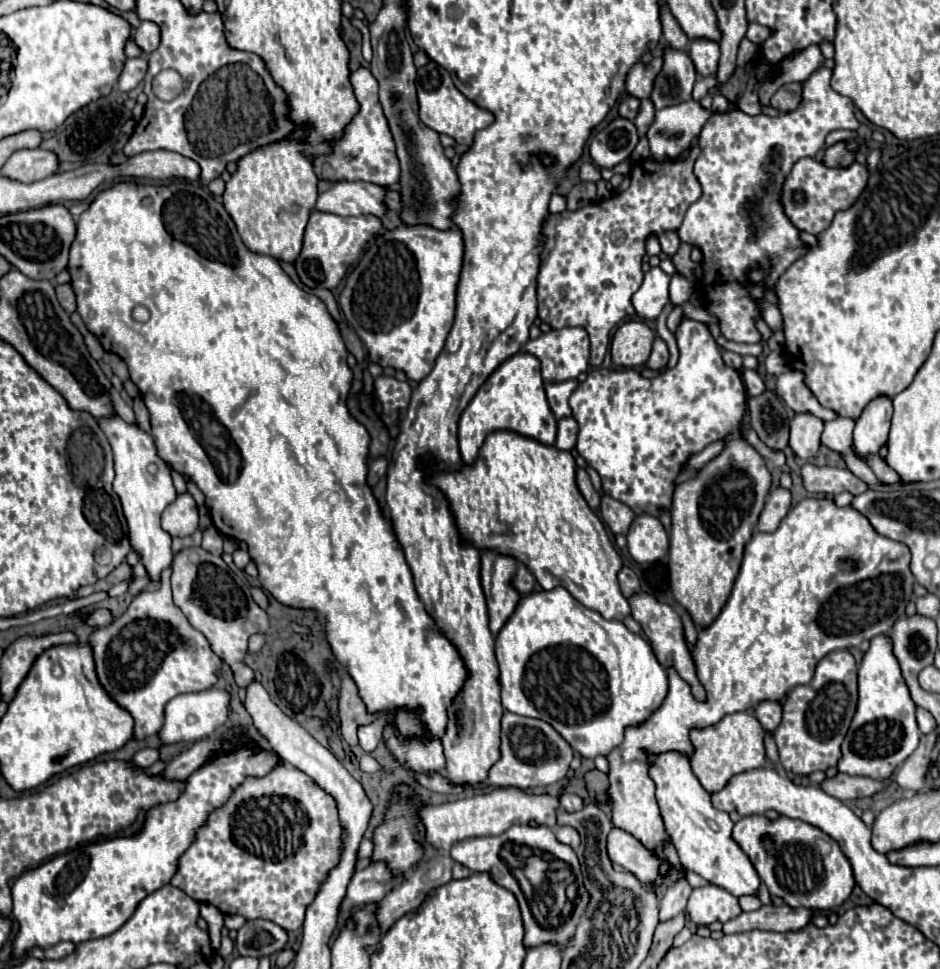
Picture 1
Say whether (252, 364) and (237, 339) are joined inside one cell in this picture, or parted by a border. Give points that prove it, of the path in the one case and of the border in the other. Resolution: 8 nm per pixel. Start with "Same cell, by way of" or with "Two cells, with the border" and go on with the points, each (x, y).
Same cell, by way of (242, 350)

